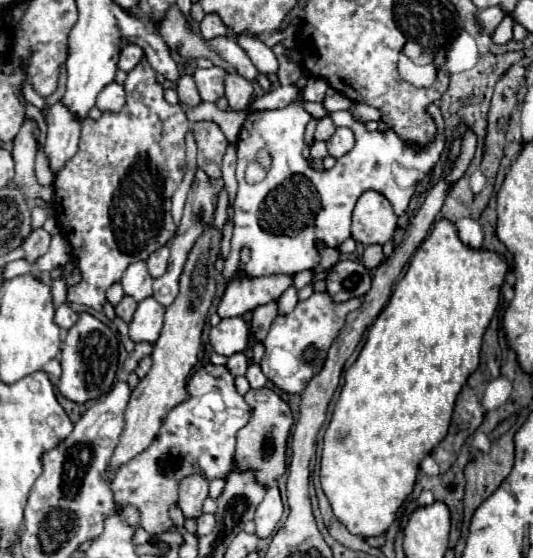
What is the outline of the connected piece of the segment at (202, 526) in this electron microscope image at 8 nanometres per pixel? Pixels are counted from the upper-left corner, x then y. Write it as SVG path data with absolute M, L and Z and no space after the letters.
M200 515L198 517L198 527L196 527L196 537L208 535L214 529L214 525L216 525L214 515Z

